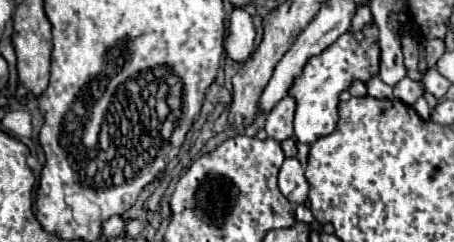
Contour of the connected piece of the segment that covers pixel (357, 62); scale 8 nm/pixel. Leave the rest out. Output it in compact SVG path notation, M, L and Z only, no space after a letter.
M366 23L360 31L346 31L338 41L328 45L320 55L314 55L306 61L302 75L298 75L288 91L296 101L294 115L294 139L298 143L314 143L320 137L330 135L336 129L340 119L338 103L340 93L348 91L352 83L368 83L380 71L380 45L378 45L378 27L376 23Z

